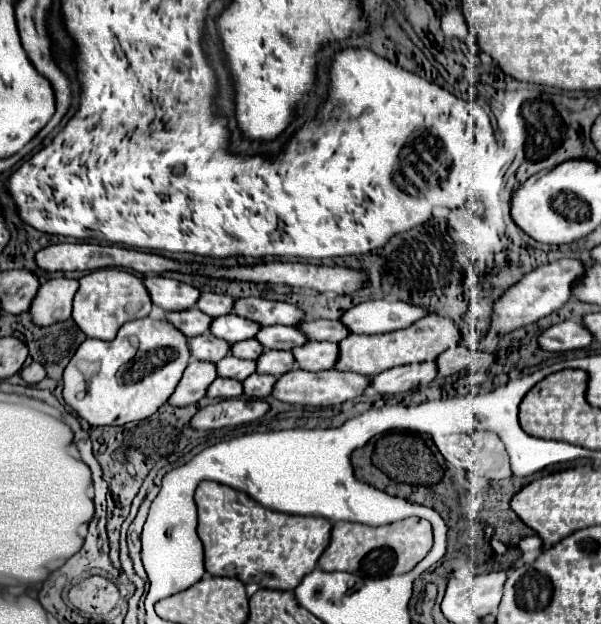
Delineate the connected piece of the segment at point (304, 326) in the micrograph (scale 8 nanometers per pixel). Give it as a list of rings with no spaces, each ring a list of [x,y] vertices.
[[[326,319],[302,321],[298,325],[298,331],[304,331],[304,335],[308,335],[308,339],[312,341],[332,341],[332,343],[340,343],[346,335],[350,335],[340,321],[326,321]]]

